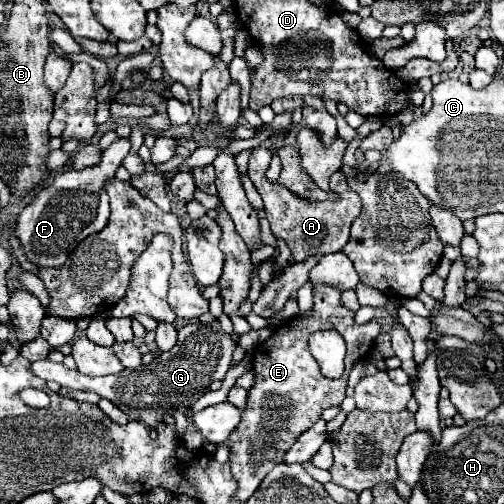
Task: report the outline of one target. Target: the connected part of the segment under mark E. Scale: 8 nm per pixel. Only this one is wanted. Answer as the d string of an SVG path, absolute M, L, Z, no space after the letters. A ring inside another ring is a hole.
M319 284L313 286L313 308L309 312L303 312L291 320L287 320L283 326L279 326L269 340L259 344L253 354L253 374L255 384L249 388L247 394L247 406L241 414L241 422L237 430L227 438L227 444L231 448L231 470L239 484L237 488L237 500L245 502L263 482L267 472L283 462L283 456L287 450L295 444L295 440L309 430L319 418L321 412L329 406L339 406L345 400L345 388L347 388L347 376L349 368L355 364L355 360L367 360L373 350L373 340L379 336L381 326L377 320L371 320L367 324L357 324L353 320L355 312L345 308L341 304L341 292L335 286ZM317 330L341 330L341 336L347 344L347 356L345 356L345 372L341 378L331 380L325 378L319 370L319 364L309 354L307 338L311 332Z

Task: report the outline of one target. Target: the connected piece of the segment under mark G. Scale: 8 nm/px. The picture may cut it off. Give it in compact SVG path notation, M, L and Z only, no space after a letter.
M215 320L213 324L187 324L179 330L179 340L177 348L171 352L161 354L157 360L153 360L147 366L139 366L133 370L123 370L119 374L103 376L103 378L91 378L83 376L77 370L69 370L63 364L55 364L51 360L37 360L31 362L31 372L49 382L57 382L61 388L71 388L71 390L89 390L97 392L101 398L111 400L113 404L119 404L123 412L131 416L131 420L143 420L151 426L163 420L163 414L173 414L173 410L187 410L193 406L205 392L209 392L209 384L215 380L223 380L231 356L235 352L235 342L233 338L223 332L221 324Z

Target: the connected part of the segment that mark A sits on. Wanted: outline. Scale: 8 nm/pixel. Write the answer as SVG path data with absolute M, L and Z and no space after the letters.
M255 148L249 158L249 176L259 190L263 202L265 202L265 214L271 224L271 232L275 238L281 238L287 242L291 250L291 258L287 264L305 262L309 256L323 256L329 252L339 252L349 240L349 228L351 222L361 212L361 200L347 184L346 176L339 170L330 178L330 190L337 193L339 200L305 200L297 194L293 194L289 188L279 184L277 180L267 180L265 172L269 168L269 150L267 148Z

